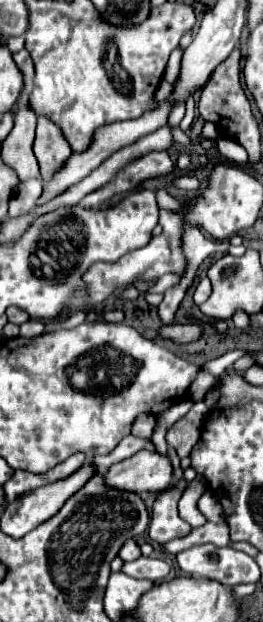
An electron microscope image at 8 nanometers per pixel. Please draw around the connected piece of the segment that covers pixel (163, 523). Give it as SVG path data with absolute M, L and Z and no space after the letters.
M181 478L173 488L157 492L151 524L149 524L149 536L153 542L165 544L169 540L183 538L193 530L185 520L179 518L179 512L177 512L177 502L185 488L187 488L187 480Z

